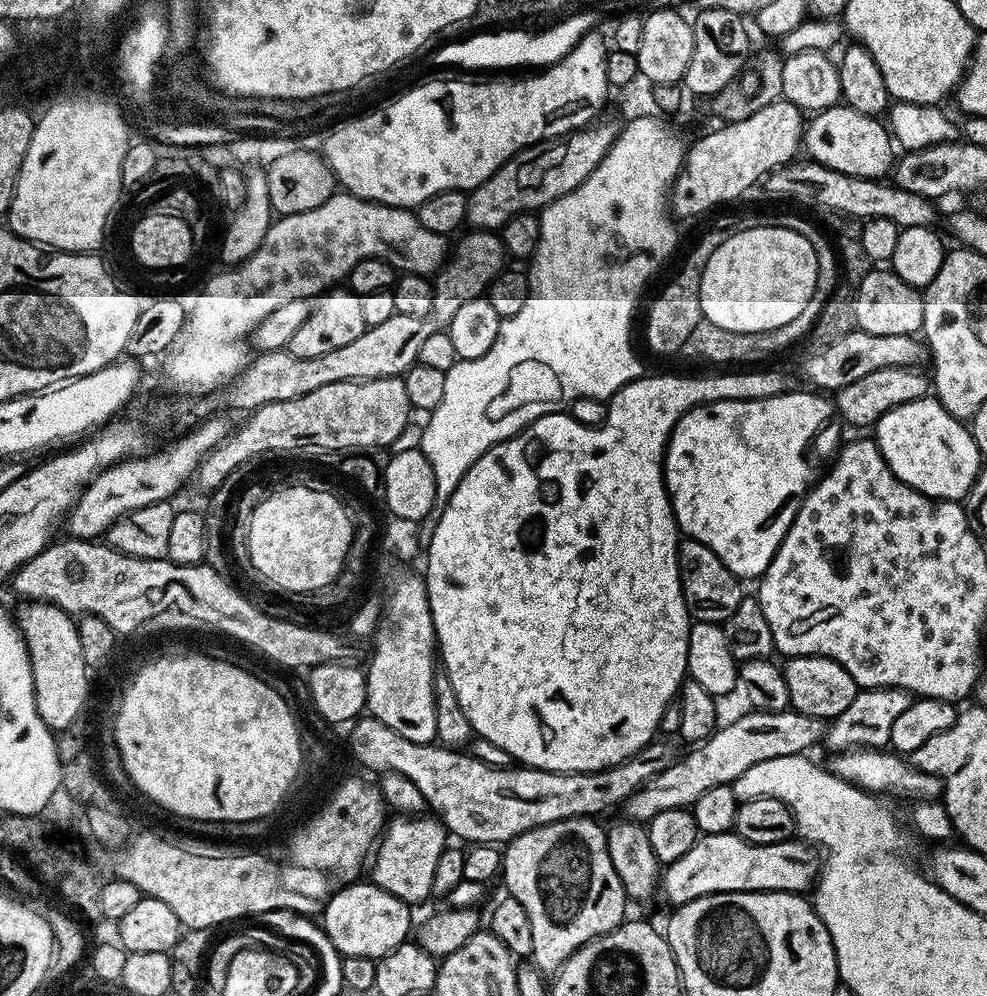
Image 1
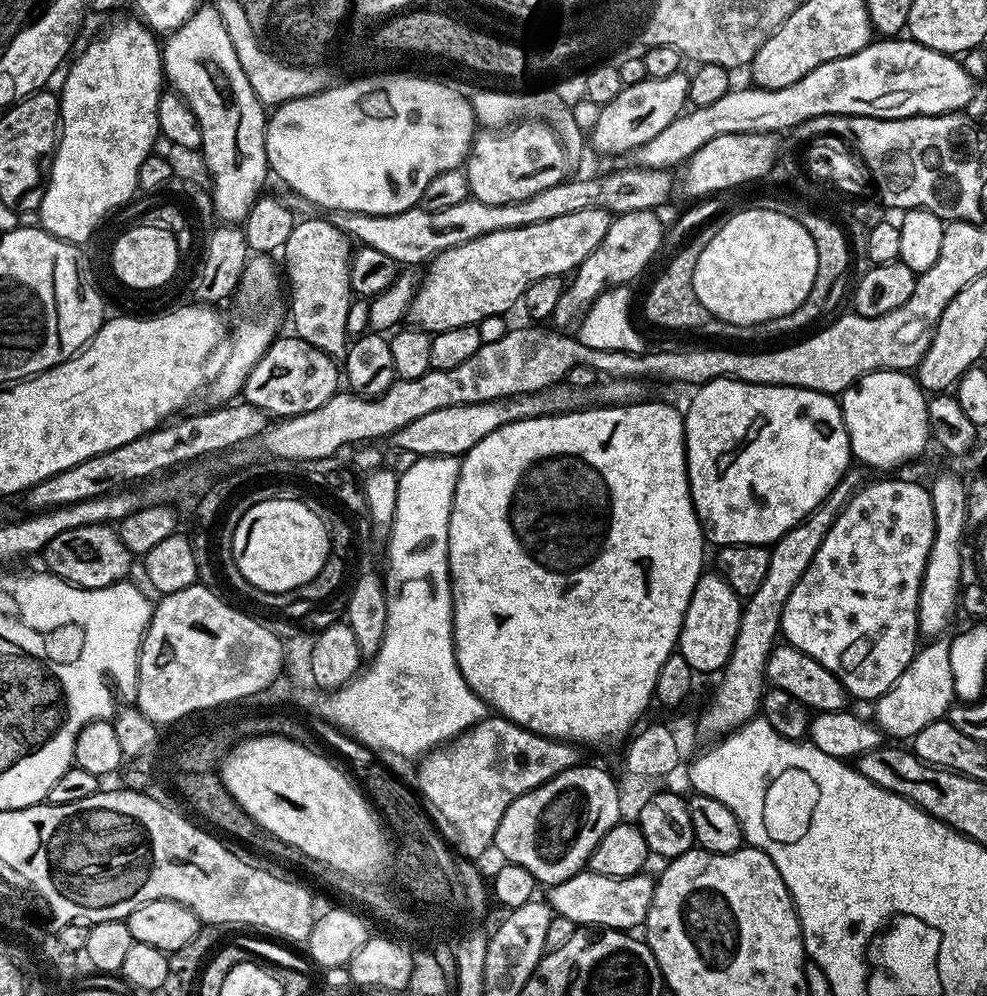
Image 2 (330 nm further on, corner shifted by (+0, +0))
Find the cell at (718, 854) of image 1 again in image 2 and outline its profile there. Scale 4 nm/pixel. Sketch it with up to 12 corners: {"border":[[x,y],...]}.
{"border":[[582,871],[547,889],[578,926],[636,930],[656,880]]}

